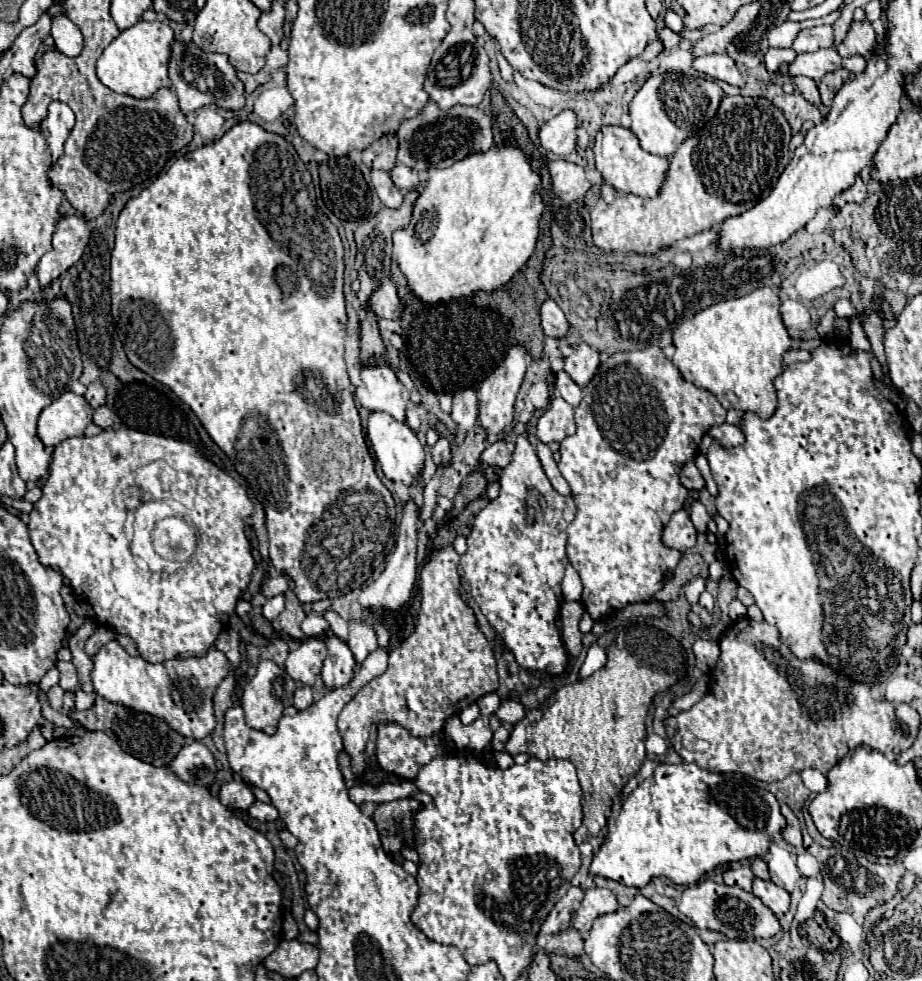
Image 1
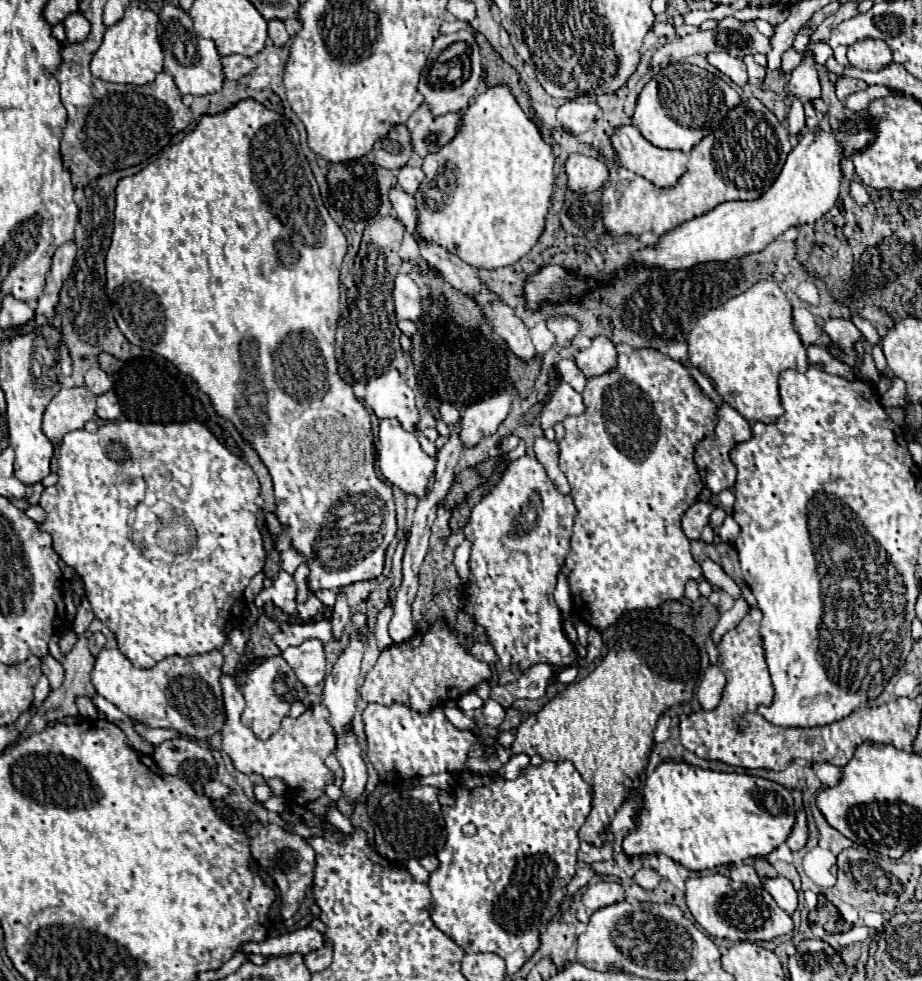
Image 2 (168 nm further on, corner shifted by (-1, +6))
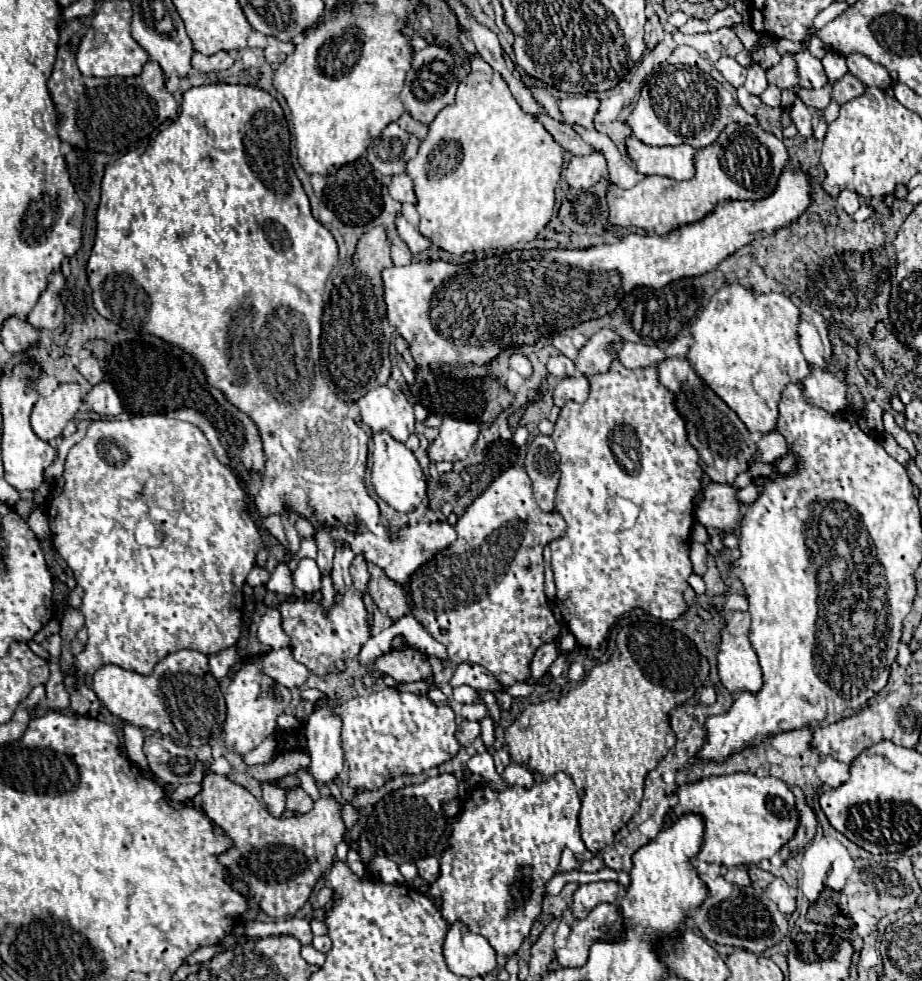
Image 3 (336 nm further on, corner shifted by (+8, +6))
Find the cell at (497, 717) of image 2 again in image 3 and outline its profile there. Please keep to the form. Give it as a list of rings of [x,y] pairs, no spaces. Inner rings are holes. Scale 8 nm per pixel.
[[[462,722],[456,730],[456,740],[462,748],[466,748],[474,742],[474,738],[478,738],[478,734],[480,734],[480,722]]]

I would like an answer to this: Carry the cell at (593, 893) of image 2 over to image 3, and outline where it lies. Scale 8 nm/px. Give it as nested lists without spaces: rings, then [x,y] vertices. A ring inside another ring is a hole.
[[[590,882],[590,884],[582,884],[574,892],[572,914],[576,918],[586,918],[588,912],[592,908],[596,908],[598,904],[602,904],[602,902],[616,904],[616,898],[618,898],[618,882]]]

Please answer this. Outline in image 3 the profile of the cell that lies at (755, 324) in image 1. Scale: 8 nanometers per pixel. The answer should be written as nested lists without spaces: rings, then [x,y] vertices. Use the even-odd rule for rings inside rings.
[[[740,284],[722,286],[712,298],[710,304],[702,310],[700,318],[692,324],[694,344],[688,352],[688,360],[698,372],[698,376],[740,416],[750,432],[768,434],[776,430],[778,422],[778,404],[782,390],[790,382],[802,382],[810,376],[810,364],[804,360],[804,354],[798,344],[798,308],[782,294],[762,294],[754,296]]]

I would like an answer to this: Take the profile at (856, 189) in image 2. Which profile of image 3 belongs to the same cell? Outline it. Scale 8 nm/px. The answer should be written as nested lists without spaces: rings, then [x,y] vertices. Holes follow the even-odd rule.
[[[844,190],[840,196],[838,196],[838,200],[836,200],[848,214],[852,214],[852,212],[856,212],[858,208],[860,208],[860,198],[858,198],[858,194],[854,194],[854,192],[850,192],[850,190]]]

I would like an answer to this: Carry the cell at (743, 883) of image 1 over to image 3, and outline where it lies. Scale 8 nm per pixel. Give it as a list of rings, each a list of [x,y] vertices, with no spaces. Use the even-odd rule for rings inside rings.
[[[731,868],[724,875],[725,880],[732,884],[740,886],[749,886],[751,884],[751,879],[747,871],[740,868]]]

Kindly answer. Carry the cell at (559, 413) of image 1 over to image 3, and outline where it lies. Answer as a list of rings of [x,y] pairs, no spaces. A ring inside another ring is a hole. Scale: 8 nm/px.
[[[586,376],[564,378],[554,390],[554,404],[562,408],[568,400],[584,402],[588,398],[588,390],[590,390],[590,384],[588,384]]]

